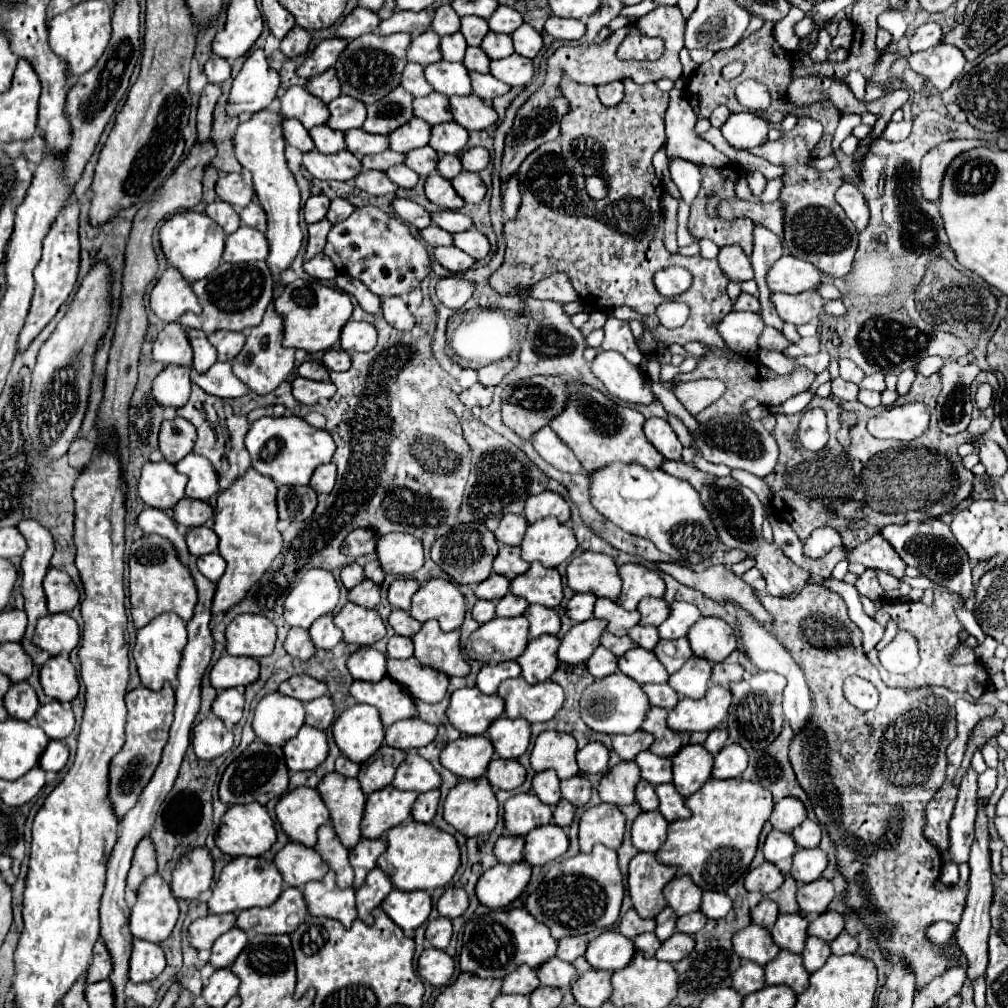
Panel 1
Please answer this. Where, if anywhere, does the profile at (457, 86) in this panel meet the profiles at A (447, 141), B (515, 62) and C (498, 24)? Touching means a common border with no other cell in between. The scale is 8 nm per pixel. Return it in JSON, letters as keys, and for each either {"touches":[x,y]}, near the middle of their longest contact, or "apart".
{"A":"apart","B":"apart","C":"apart"}

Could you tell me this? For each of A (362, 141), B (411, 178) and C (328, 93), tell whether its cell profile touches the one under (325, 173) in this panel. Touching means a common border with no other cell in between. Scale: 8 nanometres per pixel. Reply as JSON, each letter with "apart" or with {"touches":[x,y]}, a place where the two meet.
{"A":{"touches":[352,153]},"B":"apart","C":"apart"}

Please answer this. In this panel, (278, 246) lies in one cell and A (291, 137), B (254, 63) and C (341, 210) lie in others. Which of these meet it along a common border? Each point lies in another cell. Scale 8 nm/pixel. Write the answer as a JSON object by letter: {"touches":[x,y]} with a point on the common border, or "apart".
{"A":{"touches":[281,131]},"B":{"touches":[260,110]},"C":"apart"}

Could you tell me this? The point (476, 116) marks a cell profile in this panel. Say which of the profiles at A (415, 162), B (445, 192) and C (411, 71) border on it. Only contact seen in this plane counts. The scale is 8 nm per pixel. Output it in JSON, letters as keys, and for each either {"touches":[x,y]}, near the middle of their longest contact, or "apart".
{"A":"apart","B":"apart","C":"apart"}

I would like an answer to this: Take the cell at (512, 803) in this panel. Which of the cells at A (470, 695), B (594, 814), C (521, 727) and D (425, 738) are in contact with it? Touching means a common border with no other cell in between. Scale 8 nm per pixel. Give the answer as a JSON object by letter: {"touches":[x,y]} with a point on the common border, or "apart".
{"A":"apart","B":"apart","C":"apart","D":"apart"}

